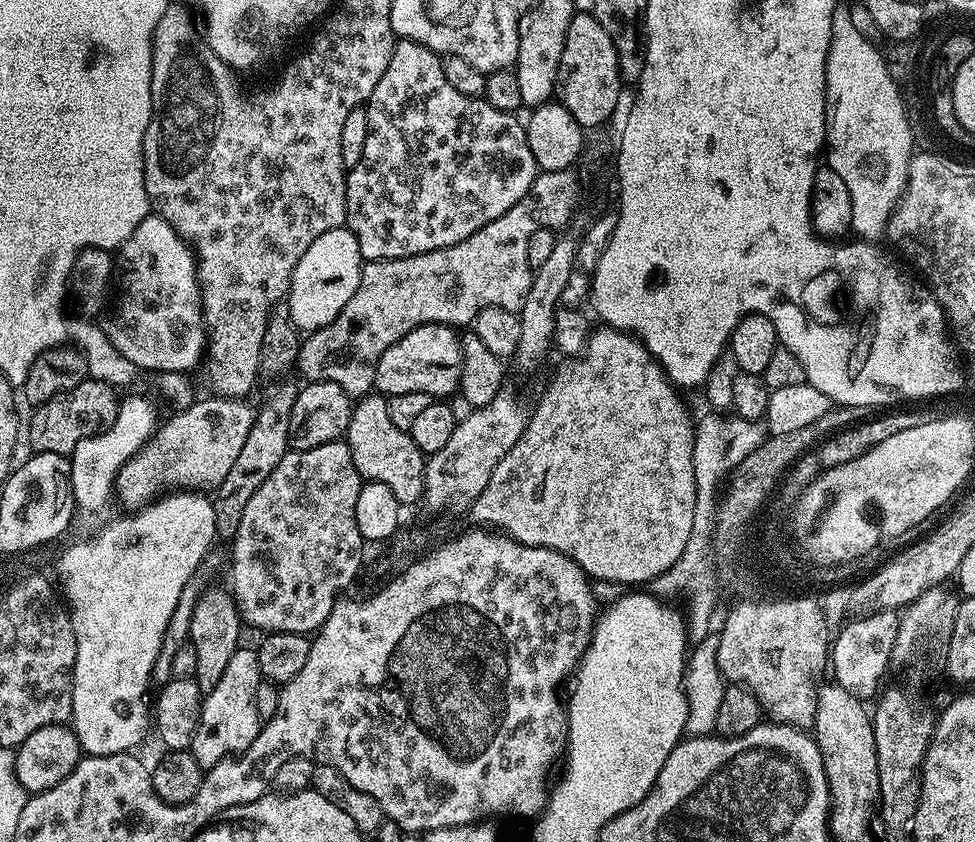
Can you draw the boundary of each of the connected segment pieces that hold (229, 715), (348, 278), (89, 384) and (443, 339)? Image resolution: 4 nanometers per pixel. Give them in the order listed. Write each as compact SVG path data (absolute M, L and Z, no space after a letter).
M247 646L237 648L234 658L230 658L230 663L226 665L218 686L214 686L214 690L204 696L200 725L190 749L192 757L199 762L201 768L207 770L218 762L235 757L254 742L262 727L260 715L254 706L254 690L258 690L261 679L255 651Z
M347 226L326 230L322 238L314 238L314 242L310 242L310 250L306 250L298 266L294 266L294 274L288 287L286 315L292 325L304 334L330 326L334 318L342 314L346 302L354 298L354 290L358 290L361 267L358 238L354 238Z
M85 378L74 388L49 397L39 408L26 428L26 436L37 452L57 453L59 456L71 455L77 443L86 440L97 433L109 428L117 420L119 412L119 395L115 387L103 380Z
M423 324L398 342L378 358L374 374L374 388L379 395L389 398L394 395L411 394L424 391L433 398L448 398L459 389L462 354L460 353L461 337L456 336L448 324Z

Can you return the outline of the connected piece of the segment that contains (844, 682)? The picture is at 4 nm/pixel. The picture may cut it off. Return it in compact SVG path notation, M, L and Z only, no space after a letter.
M892 610L864 614L859 618L861 620L850 621L837 636L835 633L830 644L830 672L836 675L833 676L835 683L850 690L850 694L860 700L868 702L881 691L880 679L883 678L884 671L889 671L900 618Z

